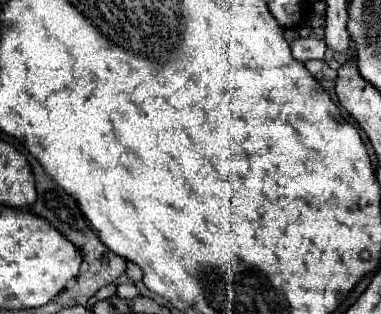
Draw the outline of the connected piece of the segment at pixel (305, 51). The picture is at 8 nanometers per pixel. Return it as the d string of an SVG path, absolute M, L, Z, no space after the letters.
M311 33L307 39L295 39L293 45L291 45L291 49L293 49L293 55L301 63L305 63L309 59L324 59L325 41Z

